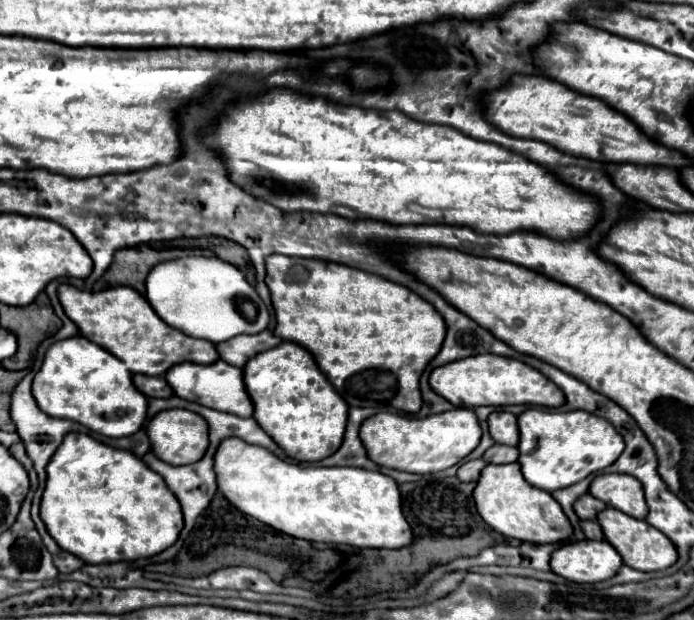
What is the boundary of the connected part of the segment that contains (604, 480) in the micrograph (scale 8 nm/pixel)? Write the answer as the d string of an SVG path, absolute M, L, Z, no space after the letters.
M623 473L597 475L591 483L589 493L615 509L629 513L631 517L637 517L637 519L647 517L647 503L645 503L643 487L631 475L623 475Z

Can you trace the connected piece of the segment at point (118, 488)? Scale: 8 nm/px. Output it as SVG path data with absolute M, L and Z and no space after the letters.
M69 433L47 465L41 519L57 545L81 557L83 563L159 555L177 541L183 529L181 505L159 473L153 473L131 451L107 447L83 433Z

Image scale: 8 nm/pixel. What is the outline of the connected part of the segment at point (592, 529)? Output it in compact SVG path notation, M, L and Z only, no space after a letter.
M581 521L581 529L587 535L587 539L605 541L605 535L603 535L603 531L601 531L601 527L599 527L597 521Z

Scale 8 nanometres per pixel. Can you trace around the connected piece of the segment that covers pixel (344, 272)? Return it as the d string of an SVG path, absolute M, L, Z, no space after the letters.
M285 255L267 259L265 283L277 309L275 333L305 345L347 405L385 405L403 413L421 409L419 377L445 341L445 321L429 301L355 267Z

